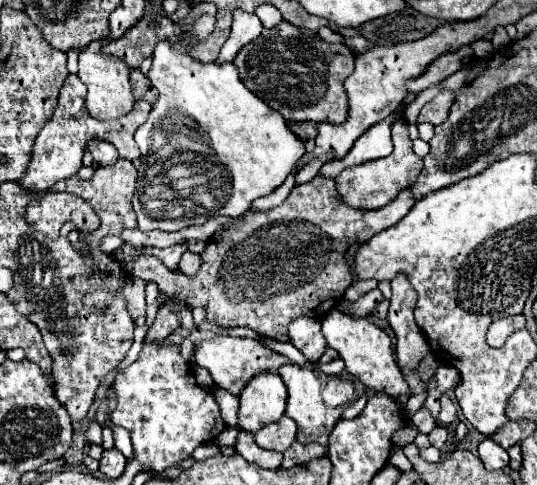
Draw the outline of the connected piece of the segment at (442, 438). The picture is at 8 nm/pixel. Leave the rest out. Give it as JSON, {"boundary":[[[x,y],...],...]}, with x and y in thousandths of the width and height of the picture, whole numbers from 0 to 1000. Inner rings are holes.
{"boundary":[[[812,878],[801,895],[797,895],[799,911],[804,920],[823,926],[832,911],[834,905],[834,889],[829,880]]]}

